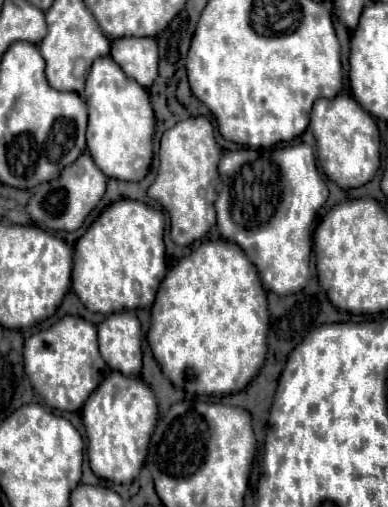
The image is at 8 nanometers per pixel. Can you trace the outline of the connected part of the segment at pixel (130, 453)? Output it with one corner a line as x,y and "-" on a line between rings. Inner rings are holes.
111,372
89,396
81,410
87,430
87,454
91,470
109,482
127,484
139,476
147,456
151,432
157,424
157,400
153,390
137,376

